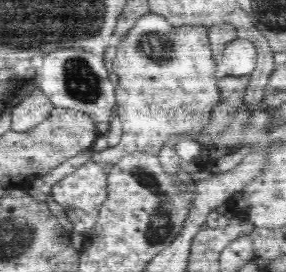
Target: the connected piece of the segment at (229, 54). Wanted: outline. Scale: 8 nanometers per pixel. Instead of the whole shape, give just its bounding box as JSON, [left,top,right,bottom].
[216,38,257,76]

